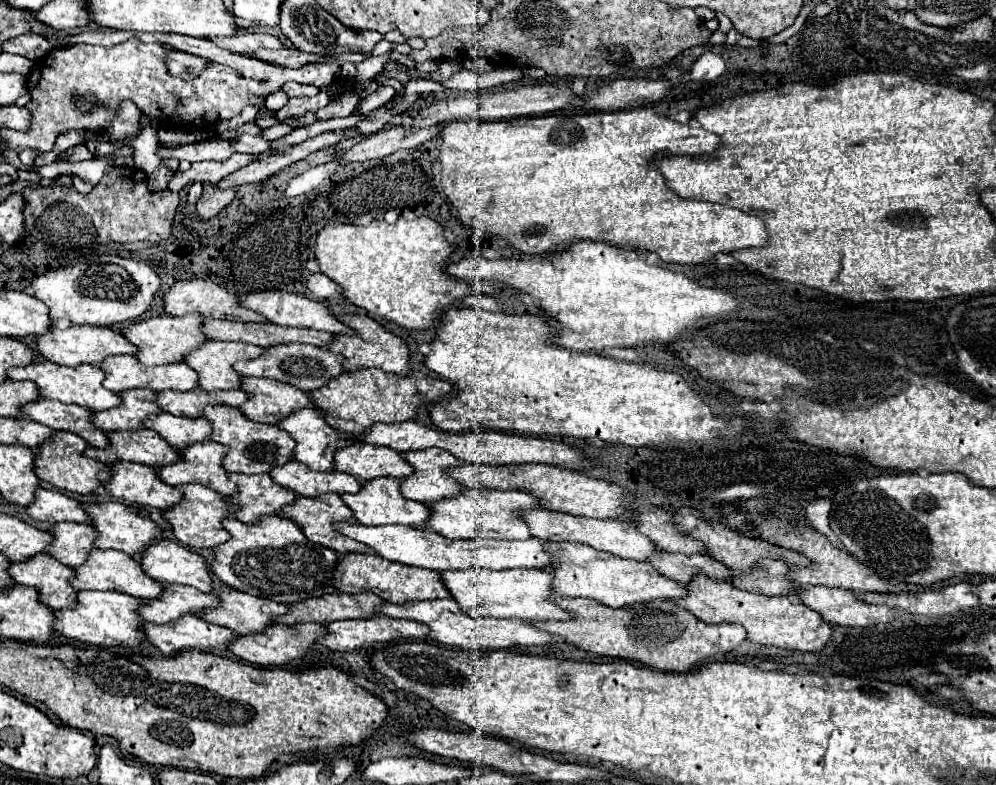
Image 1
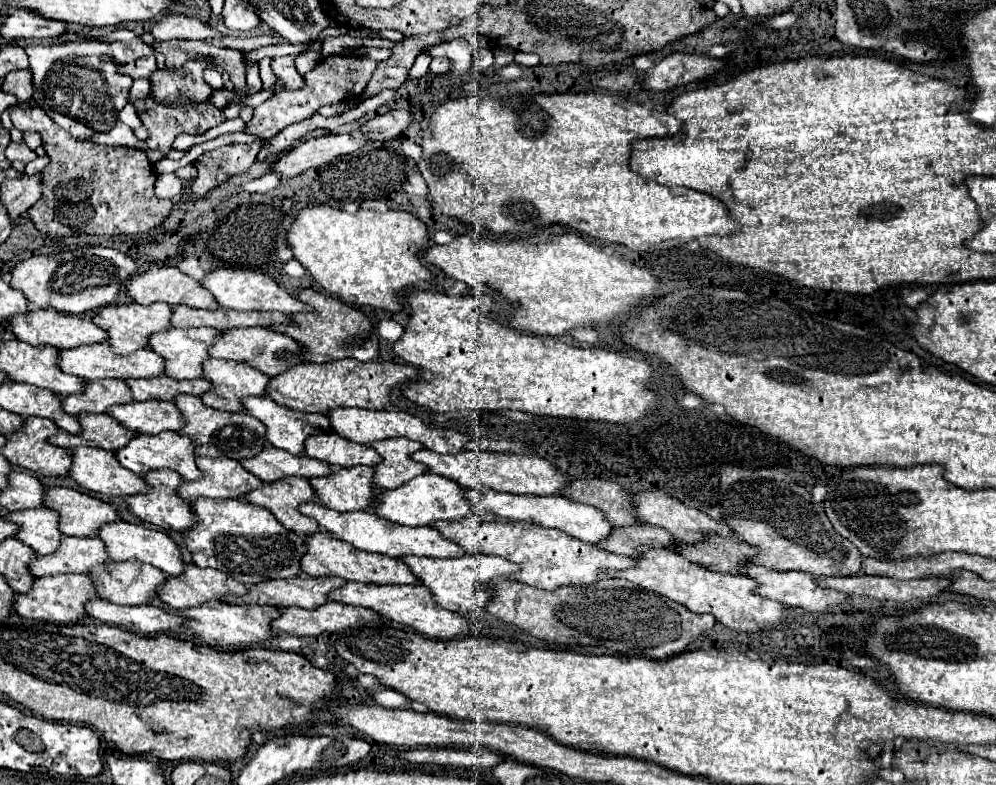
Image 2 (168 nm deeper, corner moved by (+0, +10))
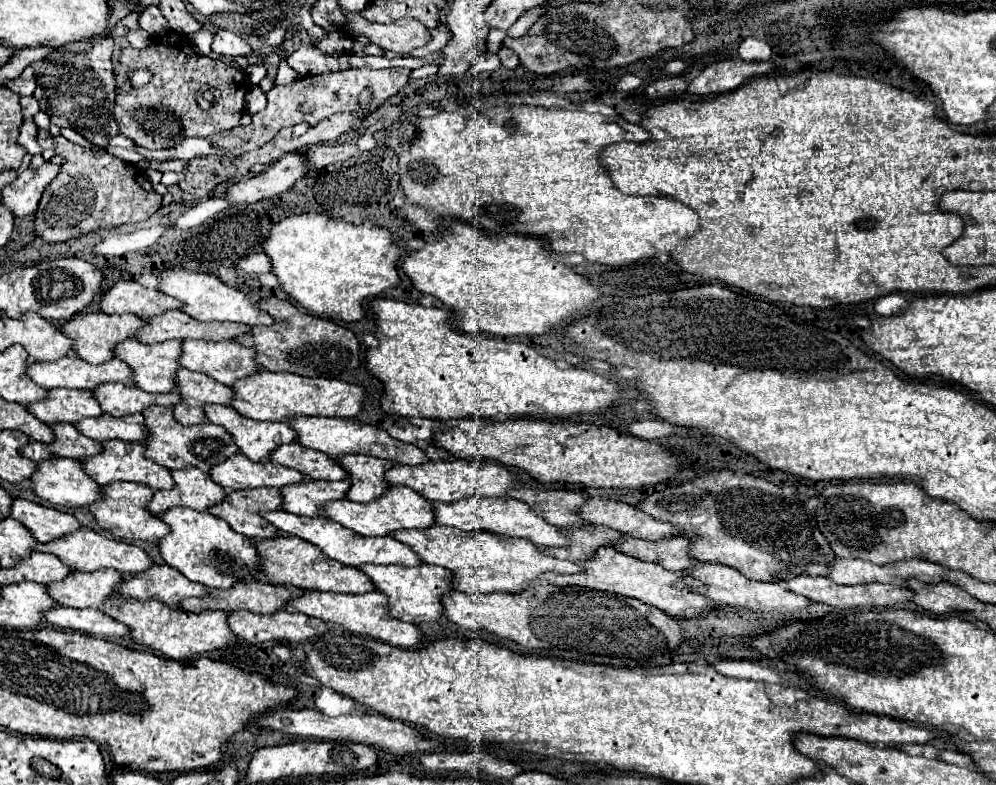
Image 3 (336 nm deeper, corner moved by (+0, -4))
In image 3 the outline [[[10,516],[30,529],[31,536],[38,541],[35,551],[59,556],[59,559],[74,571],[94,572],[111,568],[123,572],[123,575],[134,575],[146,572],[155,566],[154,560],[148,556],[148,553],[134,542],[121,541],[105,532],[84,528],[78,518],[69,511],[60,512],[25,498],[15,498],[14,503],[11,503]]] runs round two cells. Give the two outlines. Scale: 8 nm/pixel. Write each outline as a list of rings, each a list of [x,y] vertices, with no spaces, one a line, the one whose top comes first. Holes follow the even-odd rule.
[[[15,498],[10,516],[30,529],[31,536],[42,544],[77,532],[83,526],[69,511],[60,512],[25,498]]]
[[[84,527],[46,544],[38,543],[35,545],[35,551],[55,554],[74,571],[81,572],[111,568],[117,572],[123,572],[123,575],[134,575],[146,572],[155,566],[154,560],[148,556],[148,553],[140,546],[136,546],[134,542],[121,541],[121,539],[105,534],[105,532],[95,532]]]

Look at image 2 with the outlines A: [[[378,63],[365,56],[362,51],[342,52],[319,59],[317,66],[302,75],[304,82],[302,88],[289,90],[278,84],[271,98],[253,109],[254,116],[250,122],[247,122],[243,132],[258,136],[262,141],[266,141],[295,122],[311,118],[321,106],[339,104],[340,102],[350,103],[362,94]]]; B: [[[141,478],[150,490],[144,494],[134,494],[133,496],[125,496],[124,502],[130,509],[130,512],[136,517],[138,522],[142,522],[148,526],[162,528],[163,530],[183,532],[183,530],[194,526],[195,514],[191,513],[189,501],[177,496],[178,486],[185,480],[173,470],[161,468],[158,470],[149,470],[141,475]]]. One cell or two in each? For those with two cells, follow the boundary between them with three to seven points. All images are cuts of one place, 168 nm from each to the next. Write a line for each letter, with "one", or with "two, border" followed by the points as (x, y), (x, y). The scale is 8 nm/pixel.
A: one
B: one

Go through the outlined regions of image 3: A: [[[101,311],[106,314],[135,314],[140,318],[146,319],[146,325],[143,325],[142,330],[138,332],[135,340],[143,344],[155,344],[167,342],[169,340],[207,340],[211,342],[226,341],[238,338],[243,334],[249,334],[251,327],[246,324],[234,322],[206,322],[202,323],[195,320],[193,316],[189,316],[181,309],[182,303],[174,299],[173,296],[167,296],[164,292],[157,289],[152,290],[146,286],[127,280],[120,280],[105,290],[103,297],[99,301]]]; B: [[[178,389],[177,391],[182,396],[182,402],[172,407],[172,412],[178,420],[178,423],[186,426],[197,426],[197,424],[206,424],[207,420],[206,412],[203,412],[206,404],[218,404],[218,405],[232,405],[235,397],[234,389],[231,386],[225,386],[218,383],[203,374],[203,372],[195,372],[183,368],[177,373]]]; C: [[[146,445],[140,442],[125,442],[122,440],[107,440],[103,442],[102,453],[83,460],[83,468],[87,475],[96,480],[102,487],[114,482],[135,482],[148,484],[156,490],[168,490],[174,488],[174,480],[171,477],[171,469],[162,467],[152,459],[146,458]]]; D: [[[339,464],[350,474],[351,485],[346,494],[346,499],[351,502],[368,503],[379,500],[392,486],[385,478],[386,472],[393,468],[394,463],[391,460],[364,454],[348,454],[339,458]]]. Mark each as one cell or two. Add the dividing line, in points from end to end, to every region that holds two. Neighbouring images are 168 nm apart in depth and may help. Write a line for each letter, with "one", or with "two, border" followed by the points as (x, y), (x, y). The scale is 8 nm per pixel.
A: two, border (180, 310), (168, 309), (160, 315), (150, 316), (146, 319)
B: one
C: one
D: one

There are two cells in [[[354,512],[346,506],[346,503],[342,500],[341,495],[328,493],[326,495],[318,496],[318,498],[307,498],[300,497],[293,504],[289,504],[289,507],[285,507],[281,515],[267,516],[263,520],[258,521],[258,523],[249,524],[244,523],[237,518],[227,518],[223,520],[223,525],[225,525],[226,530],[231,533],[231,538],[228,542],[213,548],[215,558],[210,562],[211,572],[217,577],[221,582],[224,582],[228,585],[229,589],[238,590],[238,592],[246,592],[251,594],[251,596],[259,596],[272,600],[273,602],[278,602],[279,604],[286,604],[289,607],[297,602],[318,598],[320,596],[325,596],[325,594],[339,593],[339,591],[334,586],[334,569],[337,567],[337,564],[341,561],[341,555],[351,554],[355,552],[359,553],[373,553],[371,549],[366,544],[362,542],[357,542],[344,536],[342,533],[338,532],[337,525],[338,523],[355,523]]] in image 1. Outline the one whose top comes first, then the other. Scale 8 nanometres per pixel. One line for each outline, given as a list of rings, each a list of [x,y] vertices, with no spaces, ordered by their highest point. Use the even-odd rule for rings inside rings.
[[[328,493],[318,496],[318,498],[300,497],[293,504],[289,504],[289,507],[285,507],[282,514],[285,518],[294,520],[296,524],[301,525],[303,534],[306,535],[308,540],[316,544],[322,544],[326,546],[326,548],[331,548],[331,550],[339,552],[341,555],[355,552],[374,552],[373,549],[366,544],[352,540],[352,538],[348,538],[348,536],[344,536],[342,533],[338,532],[338,523],[352,524],[356,522],[354,519],[354,512],[346,506],[341,495]]]
[[[283,514],[281,515],[273,515],[267,516],[263,520],[258,521],[258,523],[249,524],[244,523],[237,518],[227,518],[223,520],[223,525],[225,525],[226,530],[231,533],[231,538],[228,542],[217,546],[217,548],[213,548],[215,558],[210,562],[211,572],[213,575],[217,577],[217,579],[221,582],[224,582],[228,585],[229,589],[238,590],[238,592],[246,592],[251,594],[251,596],[259,596],[263,598],[267,598],[272,600],[273,602],[278,602],[279,604],[286,604],[289,607],[297,602],[318,598],[320,596],[325,596],[325,594],[333,594],[339,593],[339,591],[334,586],[334,569],[337,567],[337,564],[341,561],[341,554],[331,548],[326,548],[326,546],[322,544],[316,544],[311,542],[306,538],[306,535],[303,534],[301,525],[296,524],[294,520],[290,520],[289,518],[285,518]]]

